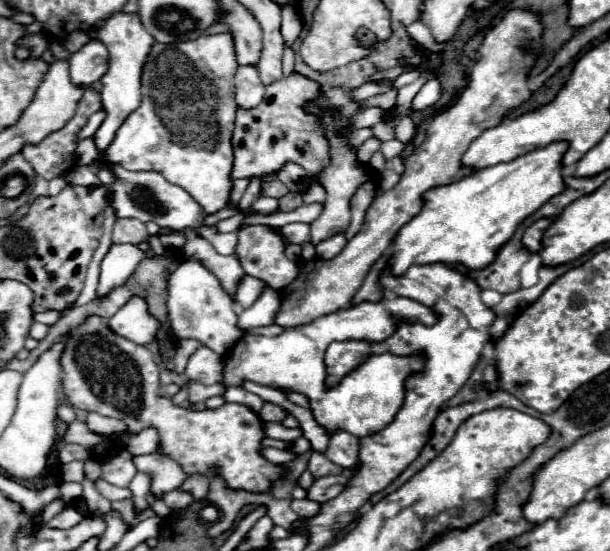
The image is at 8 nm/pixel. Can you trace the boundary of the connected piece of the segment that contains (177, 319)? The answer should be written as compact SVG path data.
M183 261L169 277L167 311L171 329L179 339L197 339L201 345L225 355L241 337L243 329L237 327L237 313L229 295L219 287L219 281L199 261Z

